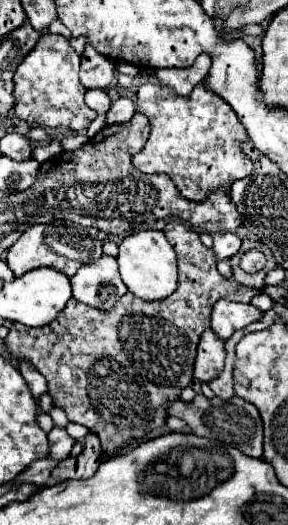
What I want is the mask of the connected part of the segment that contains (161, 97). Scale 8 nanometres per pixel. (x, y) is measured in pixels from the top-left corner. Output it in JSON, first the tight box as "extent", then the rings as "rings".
{"extent":[132,83,254,203],"rings":[[[144,83],[138,89],[136,109],[144,113],[150,121],[150,137],[148,137],[146,147],[138,155],[132,157],[132,165],[138,171],[148,173],[148,175],[154,175],[154,173],[168,175],[186,199],[202,203],[208,199],[210,193],[228,187],[236,179],[250,177],[254,171],[254,163],[242,153],[242,143],[244,139],[248,139],[248,133],[242,127],[240,119],[236,117],[234,109],[222,97],[206,91],[204,85],[198,85],[194,89],[196,91],[190,97],[180,97],[170,87],[160,87],[154,83]]]}

